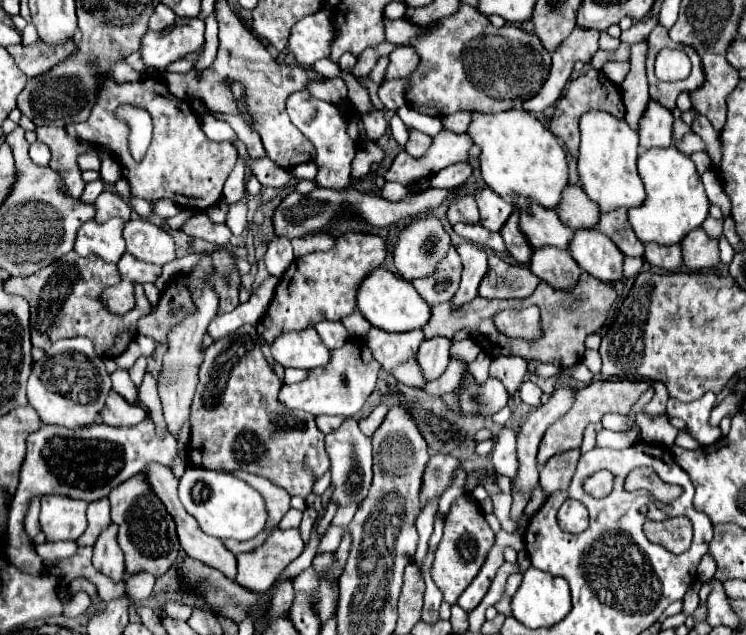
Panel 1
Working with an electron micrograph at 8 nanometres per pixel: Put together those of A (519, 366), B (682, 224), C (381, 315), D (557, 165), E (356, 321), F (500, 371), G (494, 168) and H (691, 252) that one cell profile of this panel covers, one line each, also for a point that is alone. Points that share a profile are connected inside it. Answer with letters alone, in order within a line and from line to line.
A F
B
C
D G
E
H

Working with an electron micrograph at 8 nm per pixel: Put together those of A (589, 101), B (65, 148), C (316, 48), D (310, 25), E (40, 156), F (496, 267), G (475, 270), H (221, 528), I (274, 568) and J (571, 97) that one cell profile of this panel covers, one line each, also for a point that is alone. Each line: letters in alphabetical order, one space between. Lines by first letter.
A J
B
C D
E
F
G
H
I

